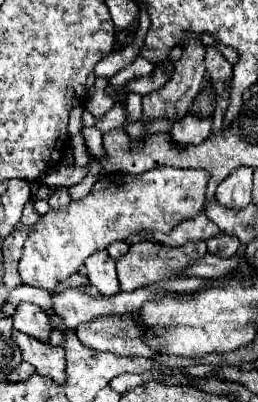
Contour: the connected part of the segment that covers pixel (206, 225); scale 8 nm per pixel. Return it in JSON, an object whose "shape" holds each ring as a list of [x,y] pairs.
{"shape":[[[198,214],[196,218],[190,218],[184,224],[176,226],[170,234],[160,234],[160,232],[144,232],[144,234],[152,236],[160,244],[176,248],[176,246],[184,246],[186,242],[196,242],[196,240],[206,242],[206,240],[218,236],[220,228],[212,220],[208,220],[206,214]]]}

